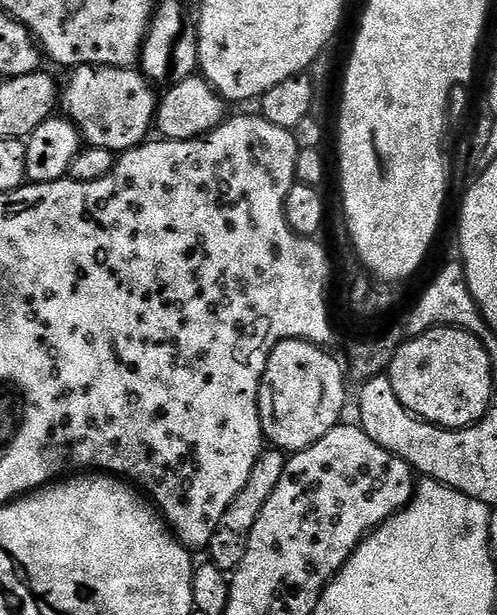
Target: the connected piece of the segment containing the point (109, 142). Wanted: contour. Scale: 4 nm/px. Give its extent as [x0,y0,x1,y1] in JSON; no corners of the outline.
[58,65,158,155]

